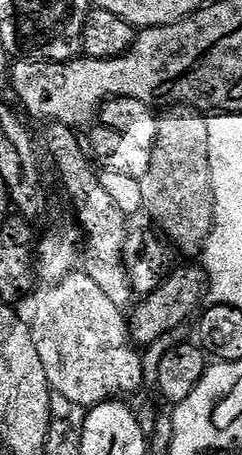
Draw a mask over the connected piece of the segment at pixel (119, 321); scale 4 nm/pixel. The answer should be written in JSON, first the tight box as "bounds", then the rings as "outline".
{"bounds":[29,271,143,407],"outline":[[[82,271],[42,287],[39,294],[34,294],[29,324],[52,390],[75,405],[90,407],[141,388],[143,361],[131,340],[124,310],[117,308]]]}

